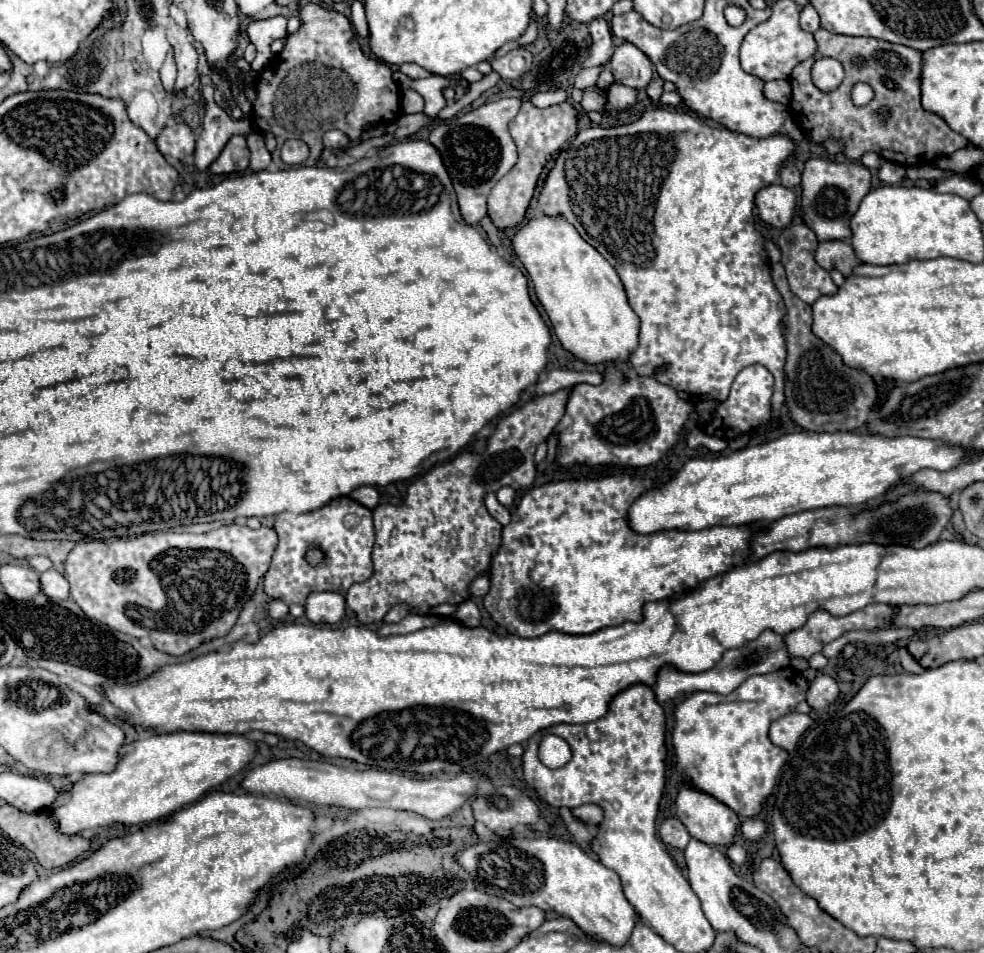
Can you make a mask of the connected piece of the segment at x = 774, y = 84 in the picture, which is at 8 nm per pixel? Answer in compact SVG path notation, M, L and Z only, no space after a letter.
M778 79L778 81L766 81L764 83L764 97L782 105L788 105L792 99L792 87L788 79Z

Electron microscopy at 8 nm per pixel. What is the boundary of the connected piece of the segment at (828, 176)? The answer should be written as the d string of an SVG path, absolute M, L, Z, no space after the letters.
M808 159L802 171L802 219L816 233L818 241L850 239L850 217L862 197L870 191L870 171L860 163L836 163L828 159Z

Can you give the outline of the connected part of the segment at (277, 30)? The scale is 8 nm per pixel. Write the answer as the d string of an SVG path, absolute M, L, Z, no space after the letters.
M278 15L278 17L270 17L270 19L252 21L246 31L248 31L248 37L256 45L256 51L258 51L256 59L252 61L252 69L262 71L264 65L272 59L270 43L274 39L286 37L286 17Z

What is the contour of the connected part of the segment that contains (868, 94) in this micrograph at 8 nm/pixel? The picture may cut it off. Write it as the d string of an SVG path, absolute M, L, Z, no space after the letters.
M856 83L854 85L854 89L852 89L852 101L856 105L868 105L872 101L872 97L874 97L874 91L872 91L872 87L868 83Z

